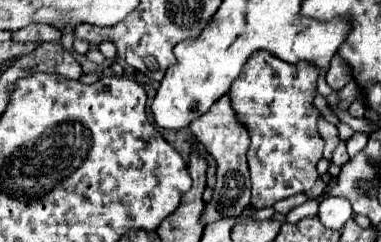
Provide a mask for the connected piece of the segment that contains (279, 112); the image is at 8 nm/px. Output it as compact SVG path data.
M254 52L242 76L238 76L230 88L234 116L240 118L250 134L246 156L252 178L250 206L254 210L274 206L278 200L298 192L308 192L318 180L316 164L322 158L324 140L316 126L316 80L318 68L314 68L314 64L288 64L270 56L270 52Z

